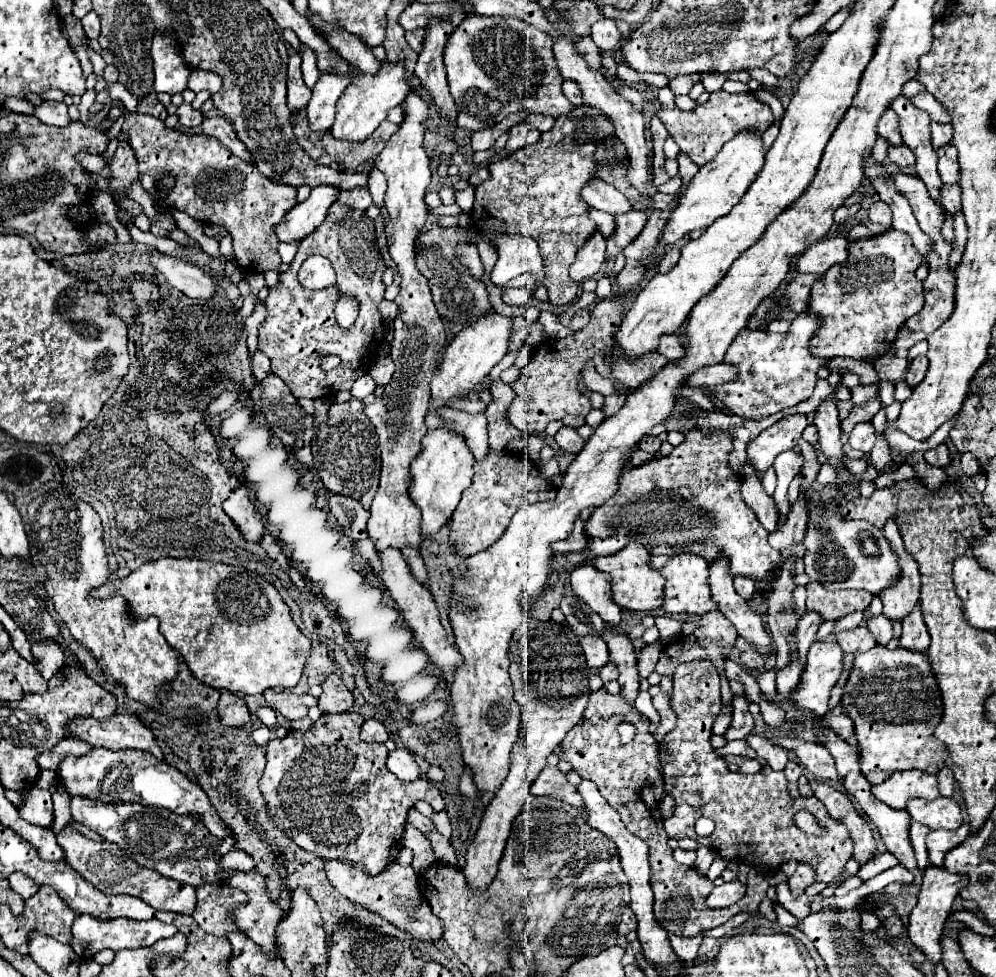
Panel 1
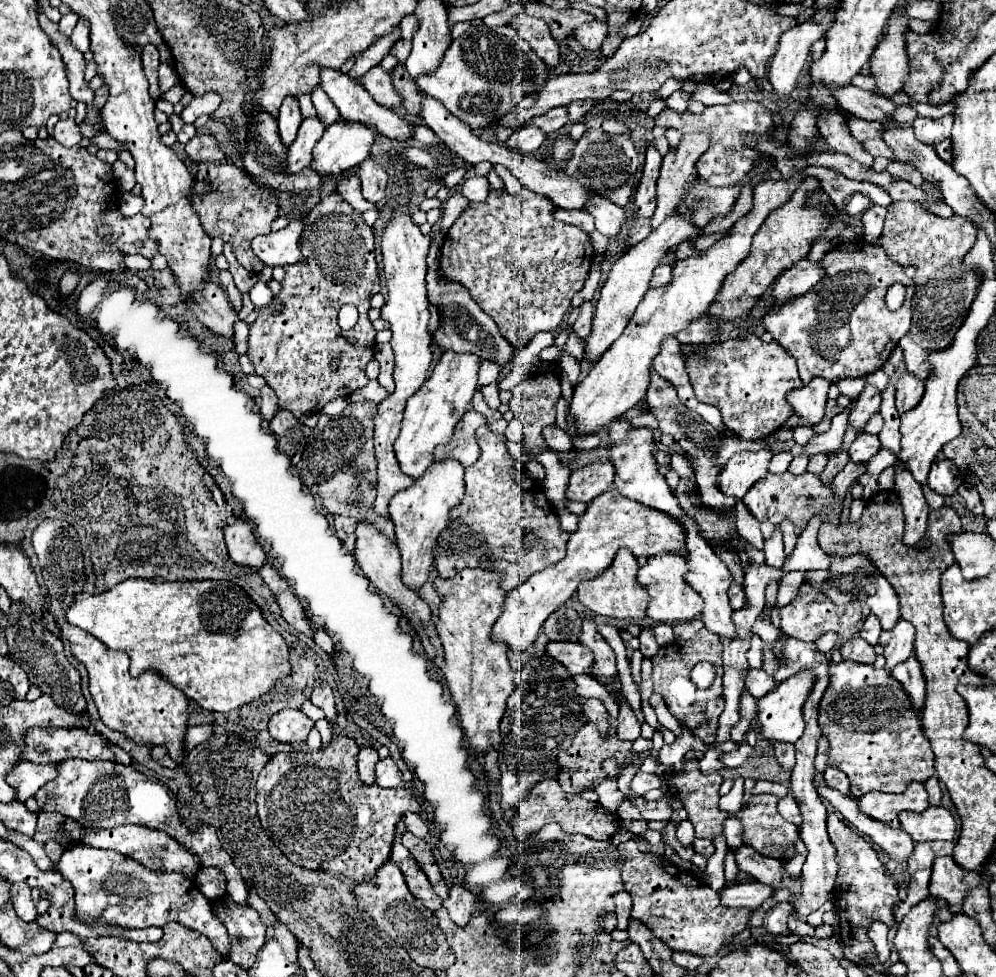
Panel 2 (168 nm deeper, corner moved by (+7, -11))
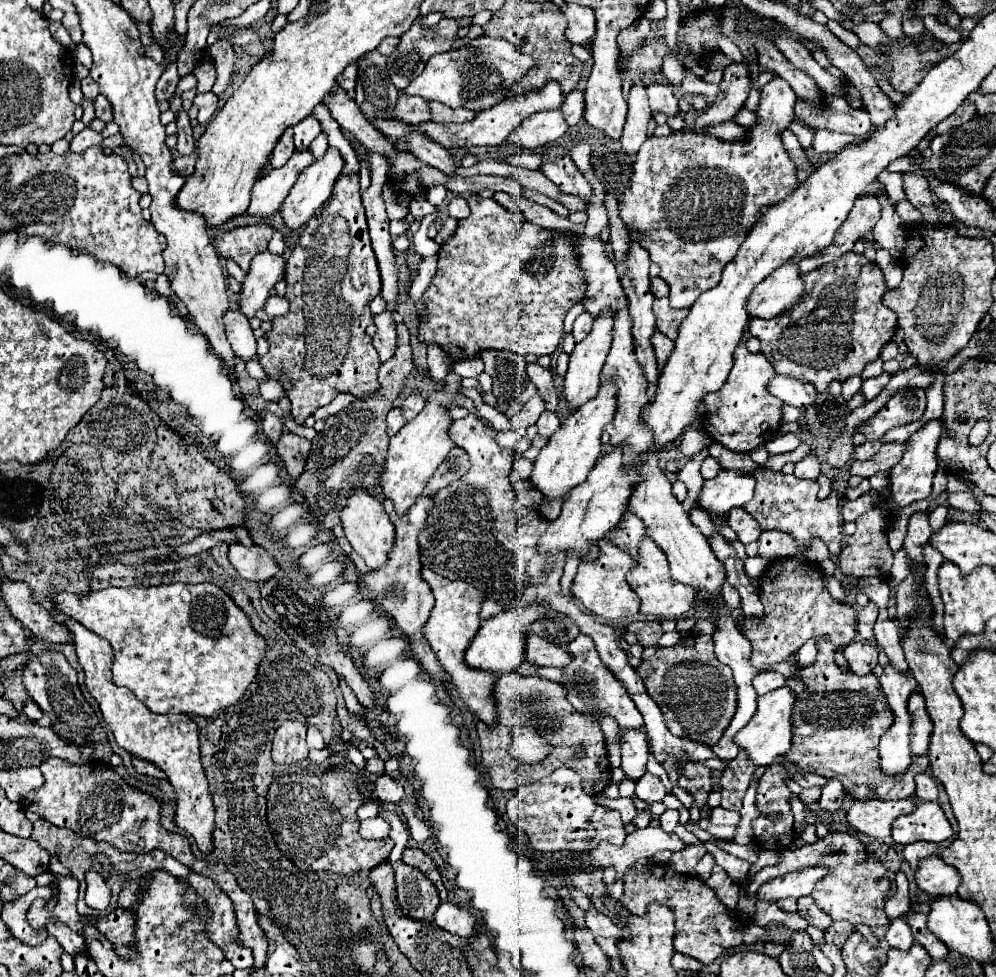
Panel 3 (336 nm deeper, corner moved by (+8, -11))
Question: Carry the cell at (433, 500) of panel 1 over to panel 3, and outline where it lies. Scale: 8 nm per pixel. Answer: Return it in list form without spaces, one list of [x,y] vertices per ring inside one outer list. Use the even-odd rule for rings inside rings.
[[[420,496],[404,516],[398,516],[394,506],[392,506],[392,500],[384,500],[384,510],[386,514],[390,516],[392,524],[396,526],[396,542],[392,546],[392,552],[390,552],[390,560],[386,566],[382,566],[380,570],[376,572],[370,572],[370,574],[362,574],[360,578],[360,584],[362,588],[366,590],[366,598],[374,600],[374,604],[378,604],[390,618],[394,618],[394,624],[398,628],[402,628],[402,636],[408,638],[410,642],[410,648],[412,648],[412,656],[422,664],[422,668],[438,678],[438,680],[446,680],[446,674],[436,658],[436,654],[432,654],[432,648],[428,646],[424,634],[422,634],[422,628],[430,616],[430,610],[434,606],[434,596],[432,596],[432,590],[430,586],[422,580],[420,576],[420,570],[422,570],[422,564],[420,564],[420,546],[418,546],[418,532],[424,530],[426,526],[426,518],[428,518],[428,510],[432,508],[432,502],[434,502],[434,496]]]

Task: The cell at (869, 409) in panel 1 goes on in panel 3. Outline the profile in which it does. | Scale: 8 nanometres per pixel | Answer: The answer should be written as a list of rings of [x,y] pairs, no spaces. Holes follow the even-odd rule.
[[[882,372],[880,376],[876,376],[876,378],[868,378],[868,380],[864,380],[864,384],[862,384],[862,396],[866,398],[866,400],[872,400],[872,398],[876,398],[878,394],[880,394],[880,390],[886,386],[890,382],[890,376],[886,374],[886,372]]]

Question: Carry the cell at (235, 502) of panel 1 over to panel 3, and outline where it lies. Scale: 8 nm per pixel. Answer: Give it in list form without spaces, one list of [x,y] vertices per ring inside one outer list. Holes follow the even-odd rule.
[[[242,542],[230,544],[228,560],[242,578],[254,580],[258,584],[280,574],[278,562],[258,544],[252,544],[252,546],[244,546]]]

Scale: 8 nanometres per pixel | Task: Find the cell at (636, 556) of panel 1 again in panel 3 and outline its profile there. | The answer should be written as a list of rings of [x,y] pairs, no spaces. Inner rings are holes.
[[[600,540],[600,556],[594,562],[580,562],[578,566],[578,574],[572,582],[572,594],[578,602],[582,602],[582,606],[586,610],[590,610],[596,616],[608,618],[608,620],[622,620],[622,618],[632,618],[636,616],[640,610],[640,598],[636,598],[636,592],[628,586],[626,582],[626,574],[636,568],[636,560],[616,548],[614,544],[608,544],[606,540]]]

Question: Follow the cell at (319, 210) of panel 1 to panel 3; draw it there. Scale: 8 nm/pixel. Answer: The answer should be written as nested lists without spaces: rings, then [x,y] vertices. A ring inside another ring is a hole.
[[[260,252],[252,260],[250,272],[242,284],[242,292],[238,294],[238,308],[244,316],[254,316],[270,296],[270,290],[278,280],[284,278],[286,262],[284,256],[272,252]]]

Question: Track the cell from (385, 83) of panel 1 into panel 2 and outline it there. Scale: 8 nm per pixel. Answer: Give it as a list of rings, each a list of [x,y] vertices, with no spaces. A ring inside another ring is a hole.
[[[335,122],[313,148],[311,170],[315,170],[321,180],[343,174],[369,156],[373,140],[373,130],[361,126],[361,122]]]

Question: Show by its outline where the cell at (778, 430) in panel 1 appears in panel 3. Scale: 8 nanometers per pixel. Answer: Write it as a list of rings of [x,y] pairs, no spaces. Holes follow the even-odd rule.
[[[720,470],[716,478],[704,482],[698,502],[708,514],[724,516],[732,508],[746,506],[746,502],[752,500],[754,484],[752,472],[748,470]]]

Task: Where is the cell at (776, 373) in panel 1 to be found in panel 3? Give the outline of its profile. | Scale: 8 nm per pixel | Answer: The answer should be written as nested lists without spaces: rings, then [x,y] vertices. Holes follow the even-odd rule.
[[[744,344],[736,346],[734,366],[728,380],[716,394],[706,394],[704,398],[708,408],[708,424],[704,428],[714,442],[734,452],[750,452],[752,448],[758,448],[778,436],[782,422],[782,402],[766,388],[772,378],[776,378],[776,370],[768,358],[764,358],[764,354],[754,354]]]

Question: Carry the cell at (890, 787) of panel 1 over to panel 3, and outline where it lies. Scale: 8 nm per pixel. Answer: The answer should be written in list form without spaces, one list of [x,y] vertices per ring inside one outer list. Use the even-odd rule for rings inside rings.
[[[912,794],[906,800],[892,800],[892,802],[884,802],[880,798],[874,800],[860,800],[854,802],[852,808],[846,812],[846,820],[860,832],[878,838],[878,840],[888,840],[890,838],[890,826],[892,820],[902,816],[902,814],[910,814],[914,810],[914,806],[918,806],[920,800]]]

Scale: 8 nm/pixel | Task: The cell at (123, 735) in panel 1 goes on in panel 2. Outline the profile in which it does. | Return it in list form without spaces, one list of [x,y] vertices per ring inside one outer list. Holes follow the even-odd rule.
[[[31,728],[25,732],[25,748],[21,752],[21,760],[33,764],[57,764],[67,758],[113,760],[113,752],[101,734],[89,734],[83,728]]]

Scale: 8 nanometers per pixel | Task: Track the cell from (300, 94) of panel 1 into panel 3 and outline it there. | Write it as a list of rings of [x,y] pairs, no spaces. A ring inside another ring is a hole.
[[[292,128],[284,130],[284,134],[280,136],[280,142],[276,142],[276,148],[272,150],[272,158],[270,158],[270,164],[274,168],[280,168],[288,162],[288,158],[292,156],[294,152],[294,142],[292,142]]]

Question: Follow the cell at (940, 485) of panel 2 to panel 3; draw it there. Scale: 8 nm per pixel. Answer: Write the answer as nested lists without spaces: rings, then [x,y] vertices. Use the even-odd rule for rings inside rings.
[[[955,492],[948,495],[948,502],[956,510],[966,510],[966,512],[976,512],[978,502],[972,492]]]

